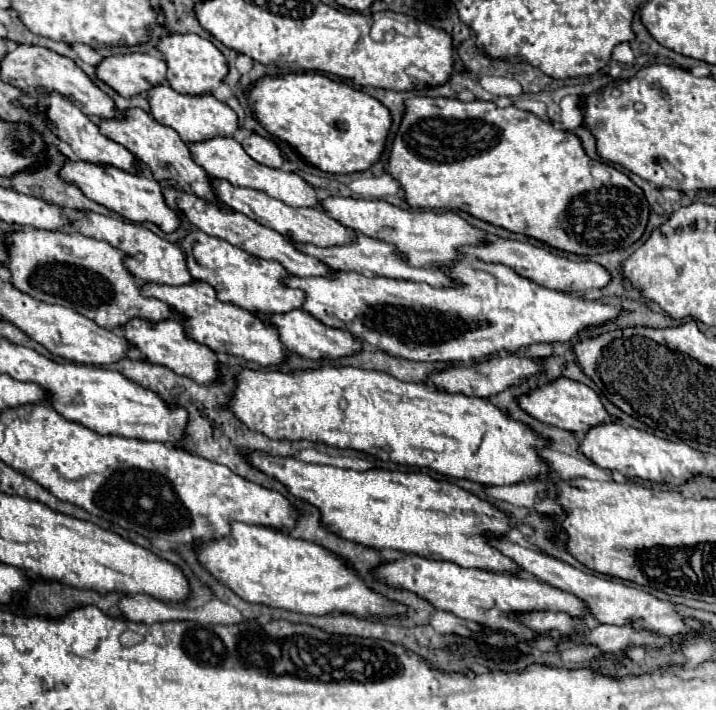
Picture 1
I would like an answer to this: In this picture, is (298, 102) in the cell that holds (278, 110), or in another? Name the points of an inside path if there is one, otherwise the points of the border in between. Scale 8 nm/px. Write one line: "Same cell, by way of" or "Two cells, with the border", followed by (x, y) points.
Same cell, by way of (287, 100)

